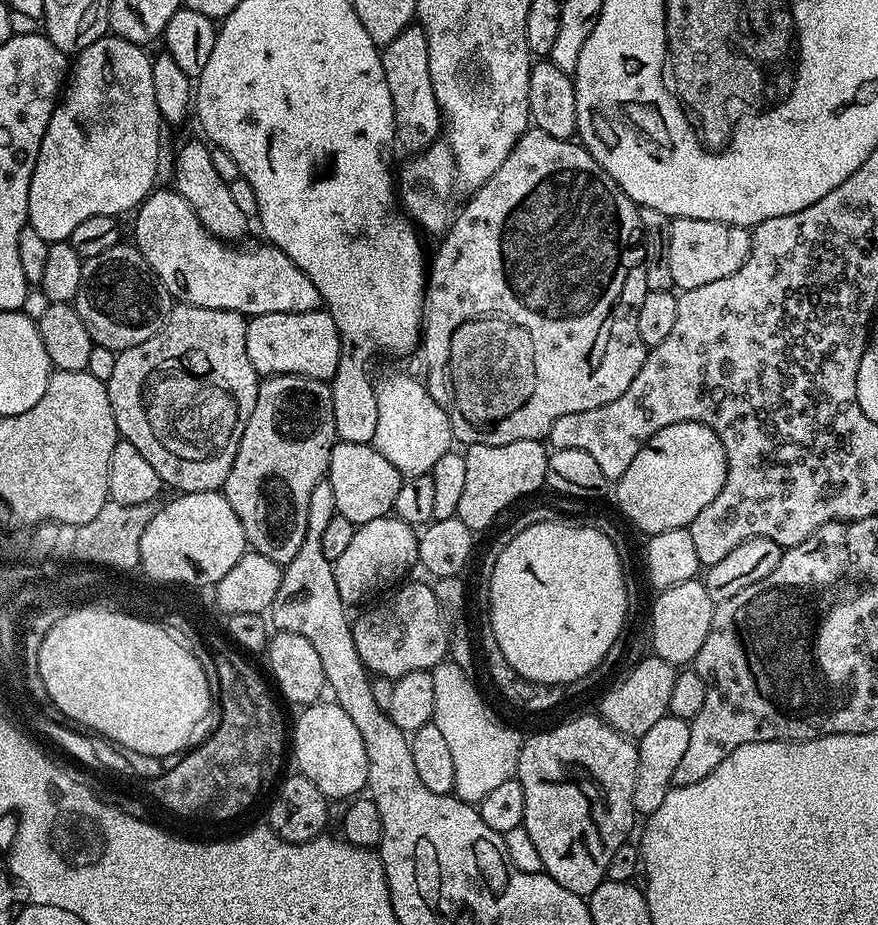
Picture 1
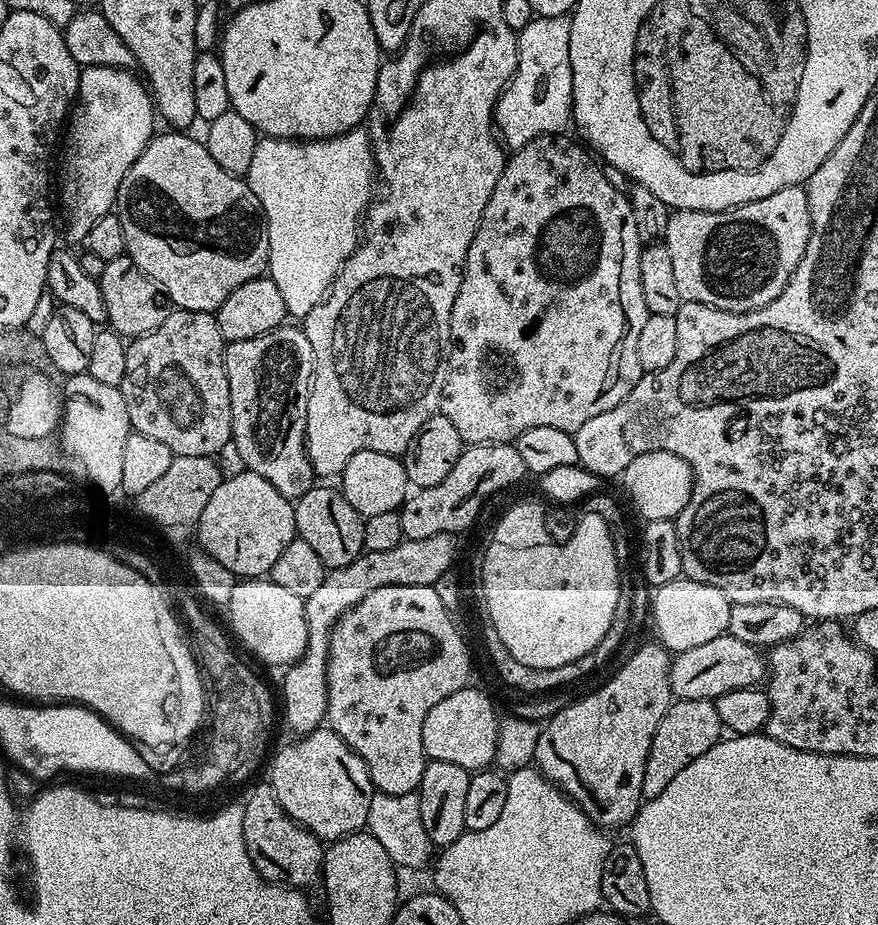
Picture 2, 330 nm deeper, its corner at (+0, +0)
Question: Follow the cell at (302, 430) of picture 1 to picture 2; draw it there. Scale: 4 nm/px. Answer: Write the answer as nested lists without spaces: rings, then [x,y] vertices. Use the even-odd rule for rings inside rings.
[[[285,322],[266,334],[258,334],[258,338],[225,343],[224,369],[232,403],[231,443],[234,448],[236,444],[236,452],[244,463],[241,465],[247,471],[266,478],[266,482],[270,482],[278,494],[295,502],[314,486],[314,473],[304,449],[306,402],[312,385],[312,347],[303,327],[291,328],[290,324]]]

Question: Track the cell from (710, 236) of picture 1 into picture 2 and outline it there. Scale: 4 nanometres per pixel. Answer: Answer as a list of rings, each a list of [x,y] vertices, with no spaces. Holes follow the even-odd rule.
[[[797,186],[783,188],[766,198],[727,208],[724,212],[673,211],[662,242],[670,250],[681,301],[698,302],[727,312],[749,312],[774,302],[774,298],[782,294],[798,262],[802,262],[806,254],[806,242],[811,233],[808,194],[803,187]]]

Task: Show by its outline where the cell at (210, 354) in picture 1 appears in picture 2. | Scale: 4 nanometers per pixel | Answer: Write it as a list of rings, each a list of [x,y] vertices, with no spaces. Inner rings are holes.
[[[185,308],[169,311],[166,322],[150,334],[137,336],[126,350],[126,374],[120,383],[120,393],[126,402],[128,421],[133,432],[150,434],[166,446],[173,456],[215,457],[232,439],[232,403],[230,386],[224,369],[225,340],[211,312],[195,312]]]

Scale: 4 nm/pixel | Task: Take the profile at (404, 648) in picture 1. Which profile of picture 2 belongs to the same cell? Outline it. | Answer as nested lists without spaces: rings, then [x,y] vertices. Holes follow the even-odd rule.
[[[433,585],[426,586],[382,586],[378,590],[370,590],[362,602],[358,602],[346,614],[342,614],[332,628],[332,637],[328,643],[328,665],[326,666],[326,686],[328,687],[328,715],[327,727],[338,733],[346,743],[362,758],[366,770],[372,779],[373,789],[388,795],[410,795],[415,793],[422,782],[422,770],[426,763],[424,747],[422,746],[422,722],[426,722],[426,714],[442,702],[442,698],[450,698],[458,690],[462,690],[469,683],[468,658],[470,662],[470,648],[463,635],[451,622],[449,612],[442,606],[442,601],[435,594]]]

